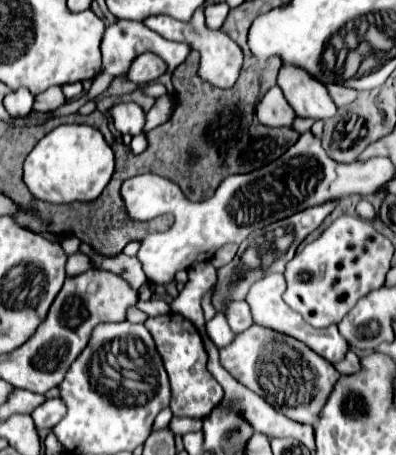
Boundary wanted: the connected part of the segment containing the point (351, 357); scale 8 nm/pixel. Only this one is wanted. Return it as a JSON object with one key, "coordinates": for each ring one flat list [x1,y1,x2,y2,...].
{"coordinates":[[348,350,346,358,344,358,344,360,340,360,338,364,334,364,334,368,336,368,340,374,356,372,356,370,358,370,358,356,356,356,352,350]]}

